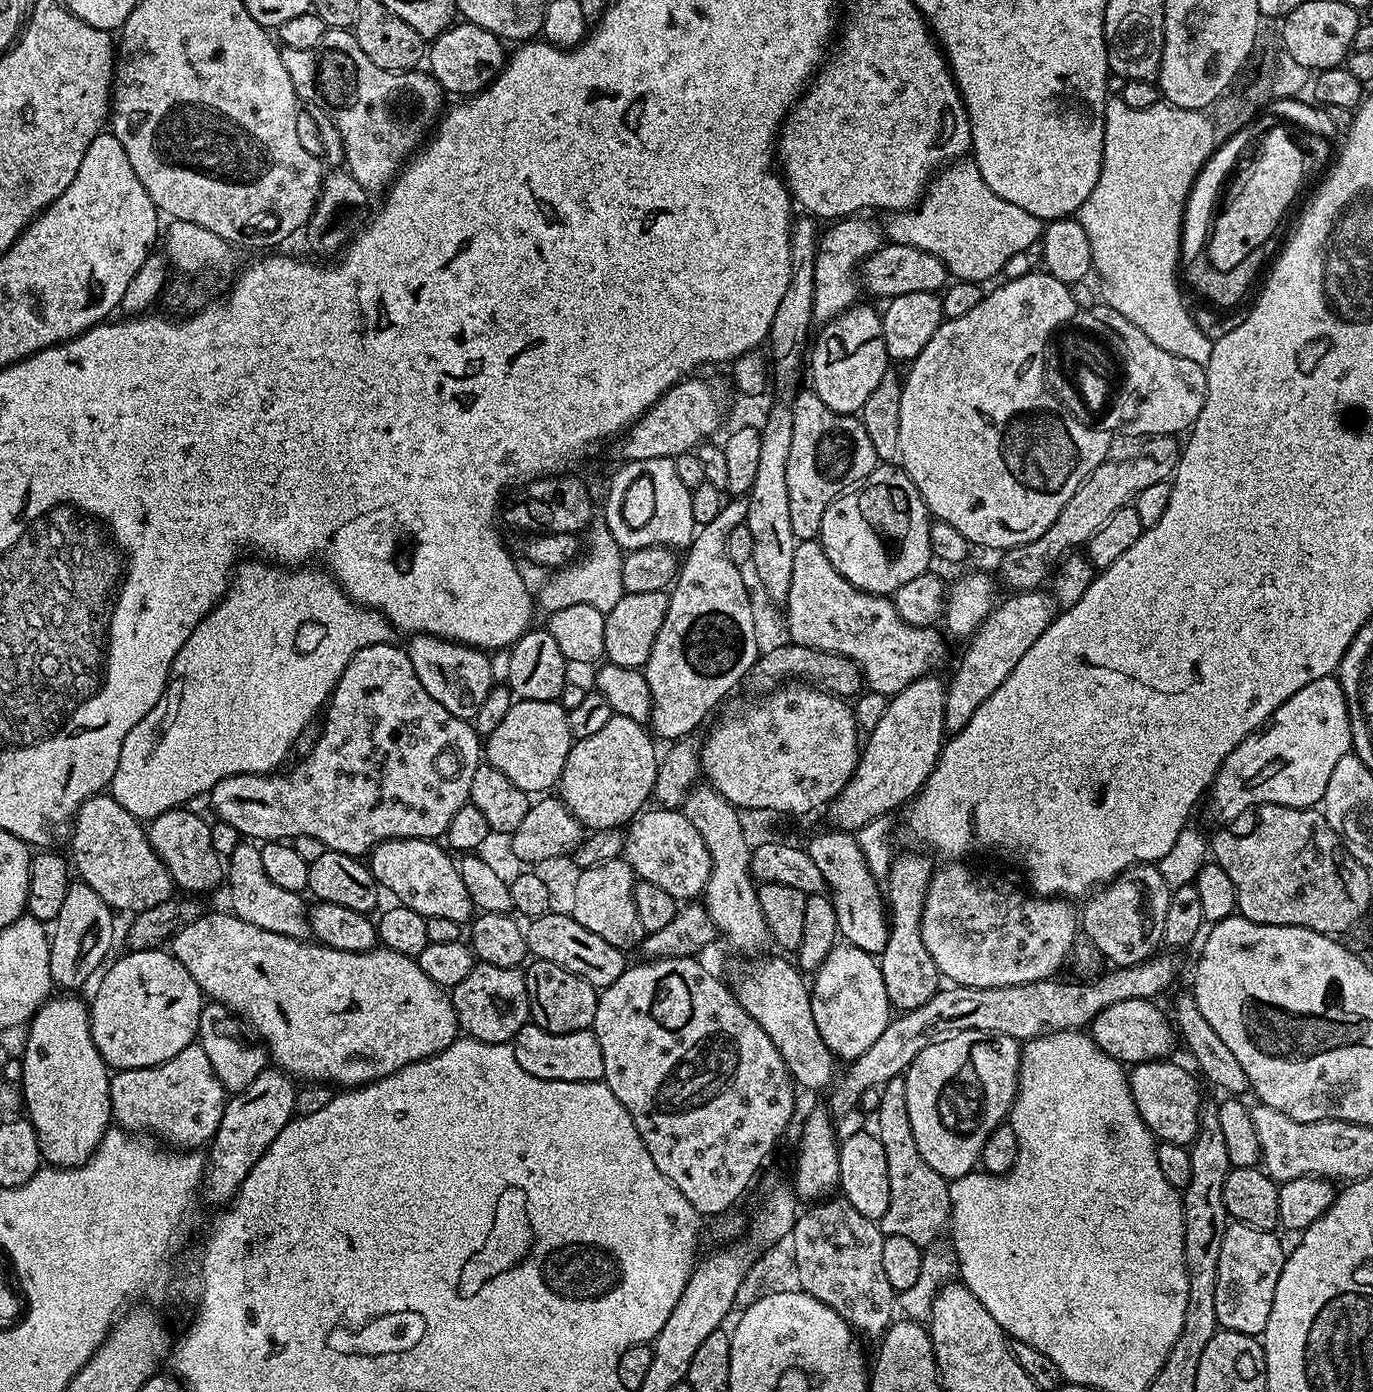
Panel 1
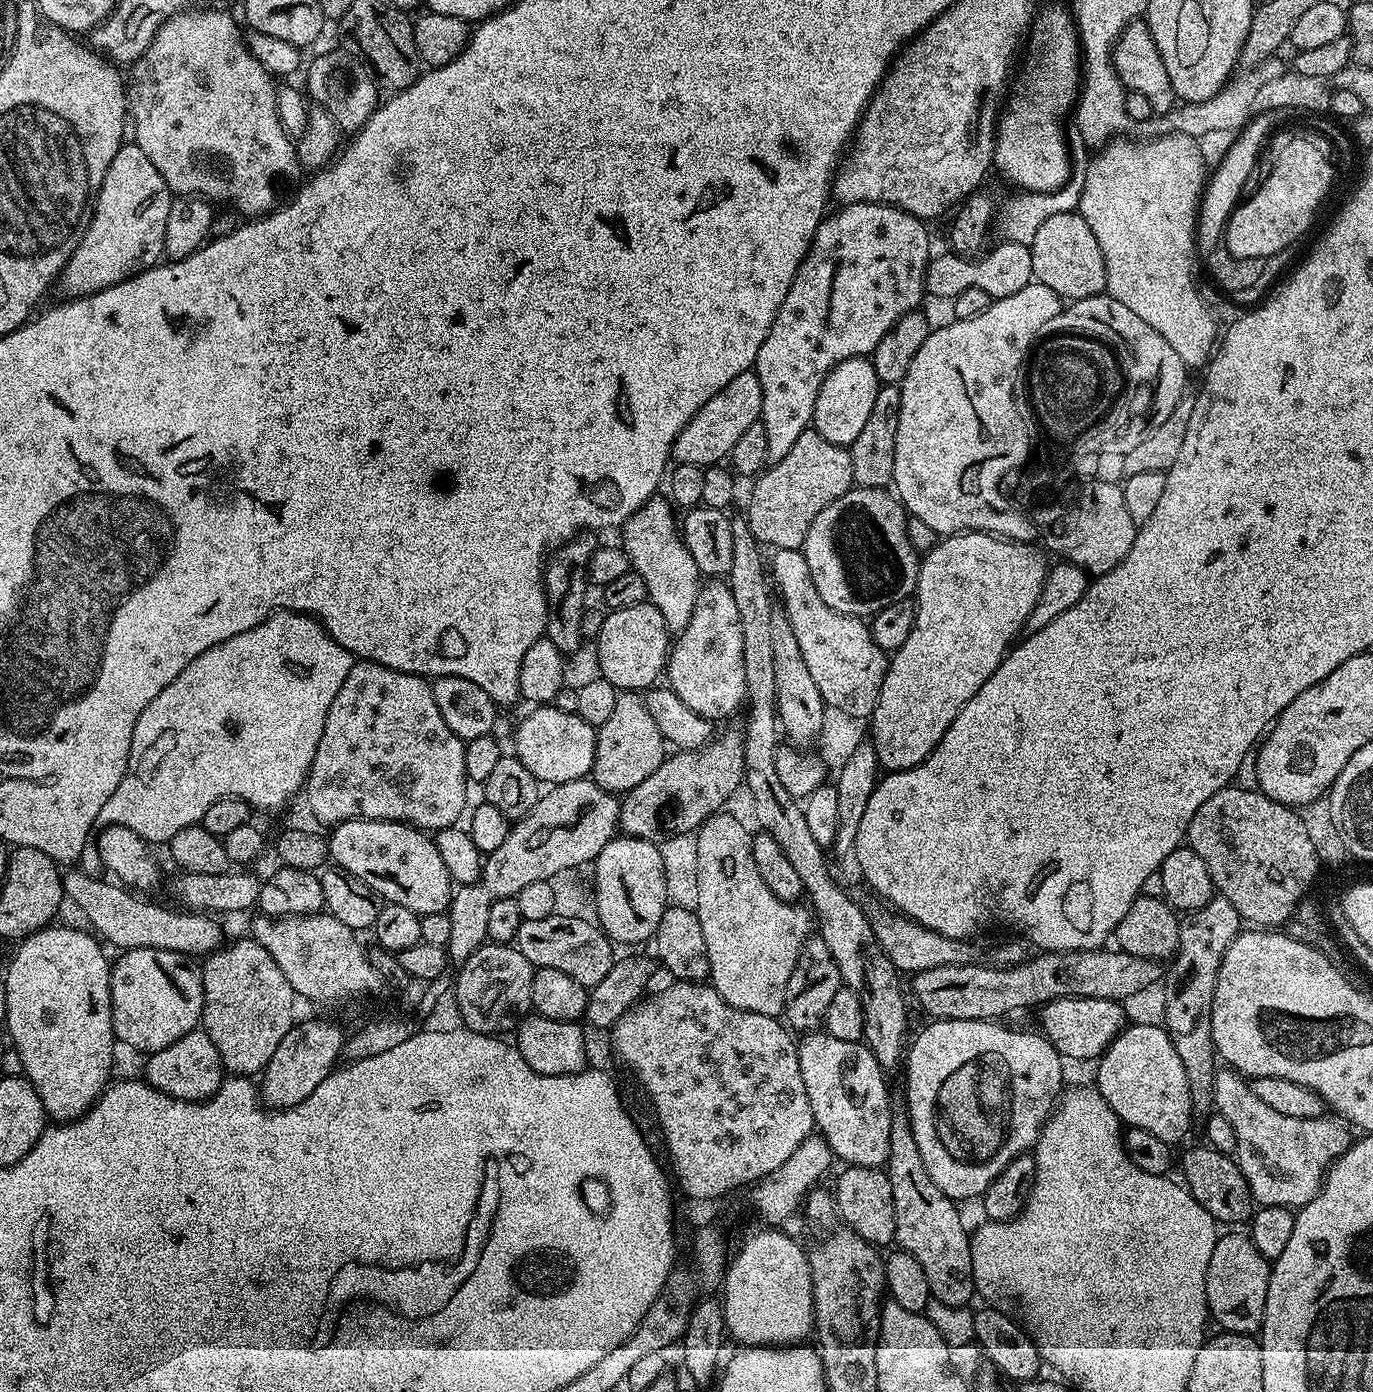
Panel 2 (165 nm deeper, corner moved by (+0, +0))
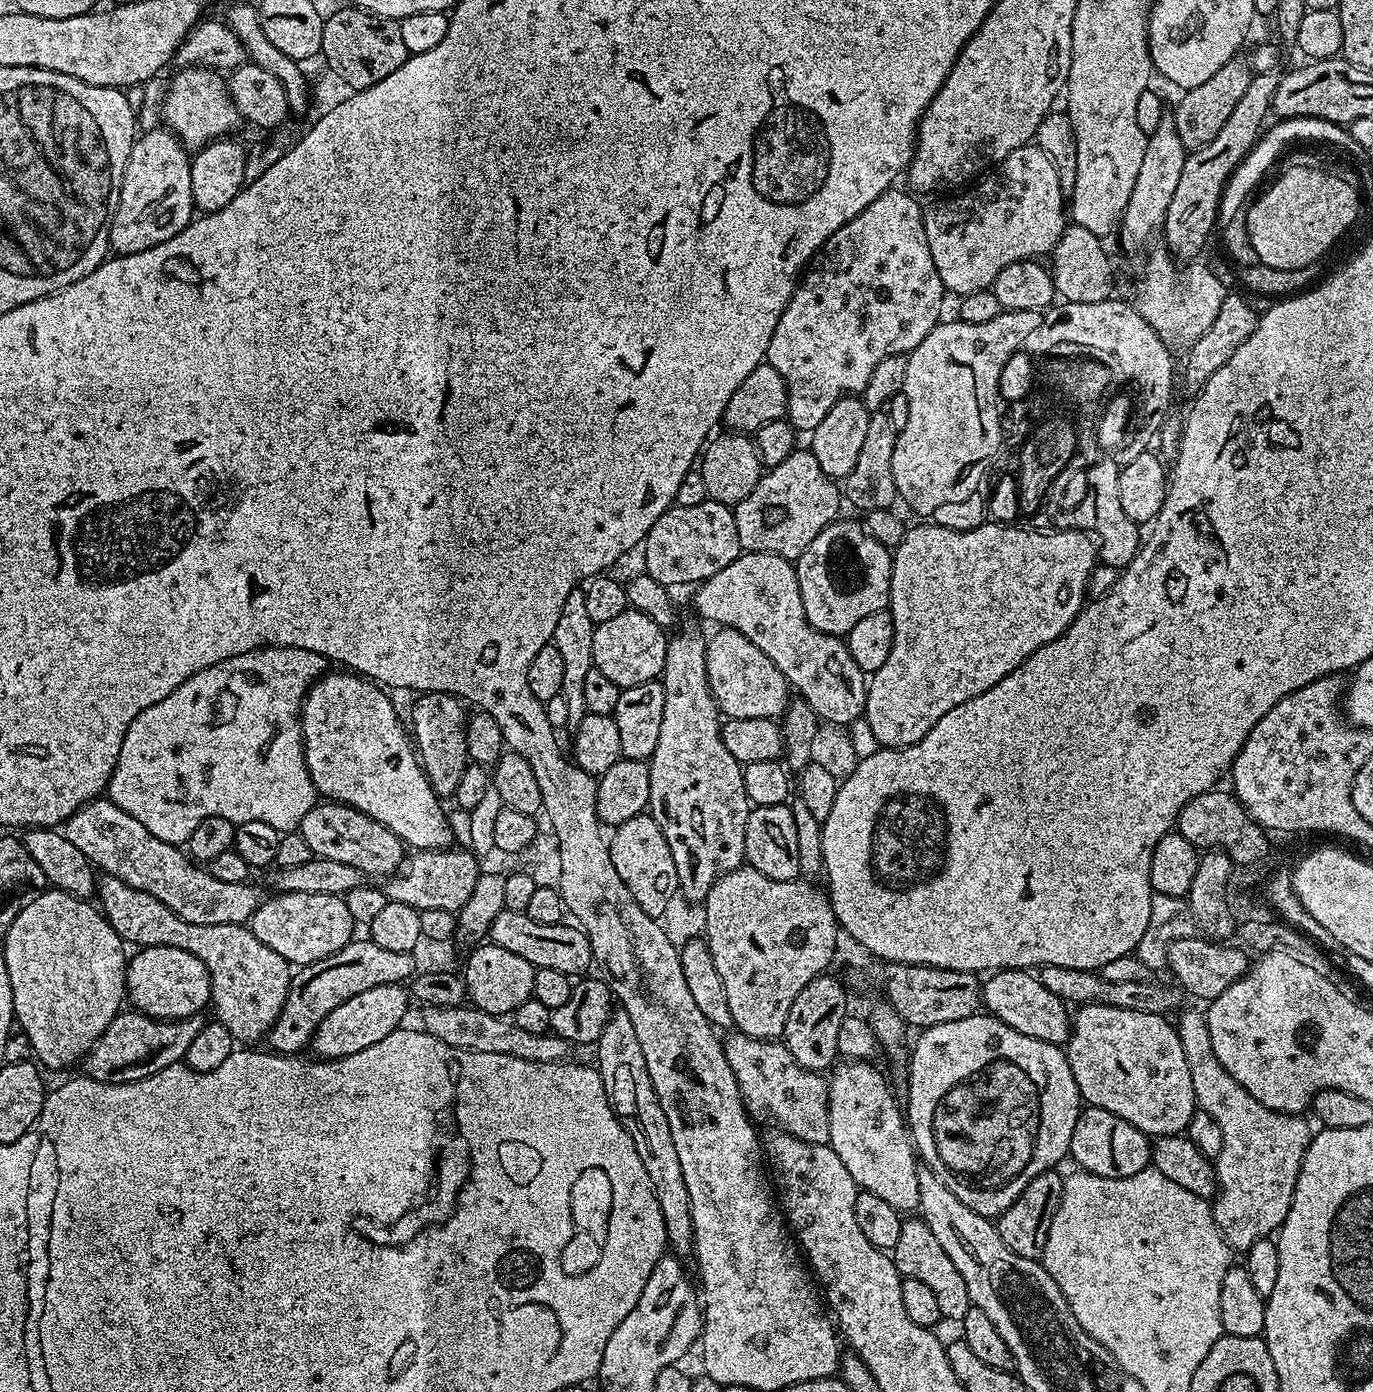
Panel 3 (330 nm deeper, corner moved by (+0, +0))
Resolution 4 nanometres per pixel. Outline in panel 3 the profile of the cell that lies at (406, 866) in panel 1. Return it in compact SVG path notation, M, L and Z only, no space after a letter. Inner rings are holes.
M317 802L310 814L302 818L298 833L310 846L313 857L321 856L334 862L343 862L346 866L354 866L354 870L364 873L368 878L387 878L406 859L403 840L398 839L386 826L382 826L382 822L374 822L374 818L348 804Z

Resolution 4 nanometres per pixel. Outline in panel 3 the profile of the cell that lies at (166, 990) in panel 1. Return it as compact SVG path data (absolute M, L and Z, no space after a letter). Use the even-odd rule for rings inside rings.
M154 946L153 948L141 947L136 957L128 960L128 987L127 999L131 1007L137 1012L144 1012L155 1020L181 1020L187 1016L198 1016L209 1007L212 991L210 978L206 966L194 954L186 950L178 950L174 946Z

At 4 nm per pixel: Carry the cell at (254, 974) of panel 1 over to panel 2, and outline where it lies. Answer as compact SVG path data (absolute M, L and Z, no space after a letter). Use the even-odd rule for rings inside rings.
M76 870L63 873L67 903L73 904L93 924L91 927L101 941L109 945L112 943L116 950L157 948L179 952L185 958L203 958L221 947L220 928L212 921L215 919L211 915L191 910L175 912L172 908L155 904L152 898L141 898L133 894L119 883L103 884L98 877L88 872L72 871Z

